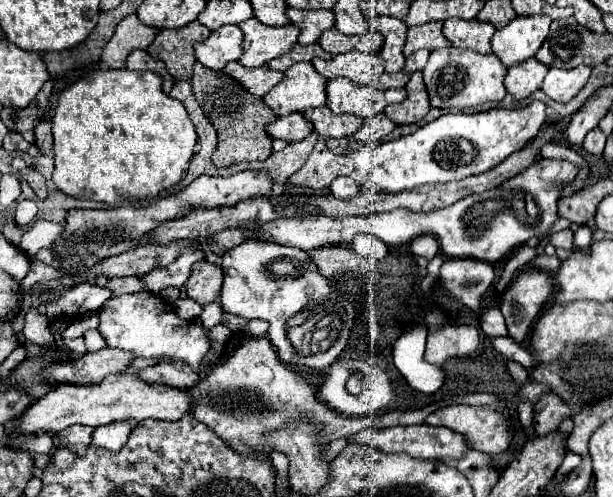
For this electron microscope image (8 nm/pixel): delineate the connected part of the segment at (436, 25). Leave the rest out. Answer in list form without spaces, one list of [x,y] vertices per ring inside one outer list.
[[[428,22],[420,26],[410,26],[408,28],[408,38],[404,46],[404,54],[410,56],[412,52],[426,48],[426,50],[436,50],[436,48],[448,48],[450,42],[442,34],[442,22]]]

